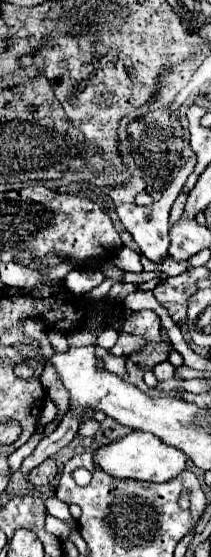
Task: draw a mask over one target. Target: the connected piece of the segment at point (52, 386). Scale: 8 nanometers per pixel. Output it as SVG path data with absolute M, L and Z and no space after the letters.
M50 366L44 368L40 380L42 380L42 386L44 386L46 394L48 394L48 400L54 402L56 408L58 408L56 420L62 420L62 416L68 412L68 406L70 406L70 404L68 404L68 392L62 388L62 384L60 384L58 378L56 378L54 368L50 368Z

